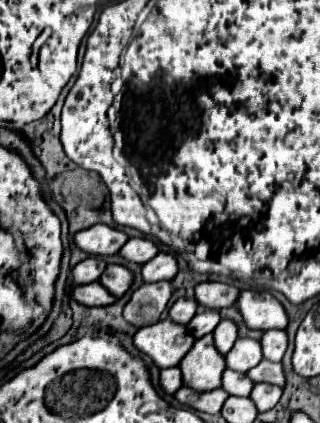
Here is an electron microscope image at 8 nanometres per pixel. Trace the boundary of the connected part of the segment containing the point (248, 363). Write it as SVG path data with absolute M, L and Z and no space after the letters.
M238 338L232 346L232 350L224 358L226 358L230 370L248 372L262 360L260 342L252 340L252 338Z

